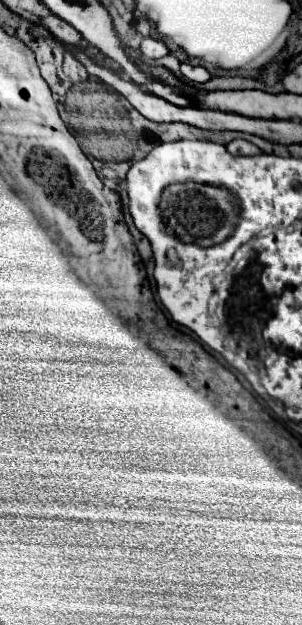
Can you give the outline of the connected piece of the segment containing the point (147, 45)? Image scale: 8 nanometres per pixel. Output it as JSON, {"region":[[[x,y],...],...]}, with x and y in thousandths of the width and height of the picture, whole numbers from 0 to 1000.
{"region":[[[480,59],[467,66],[467,85],[480,91],[493,91],[493,94],[533,94],[533,91],[546,91],[560,85],[560,78],[546,75],[540,66],[520,66],[507,59]]]}

